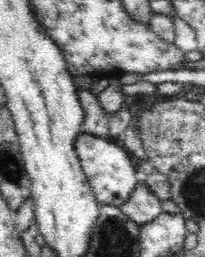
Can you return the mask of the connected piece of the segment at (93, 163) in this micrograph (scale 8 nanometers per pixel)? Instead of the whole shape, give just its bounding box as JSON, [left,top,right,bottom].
[74,132,141,208]

